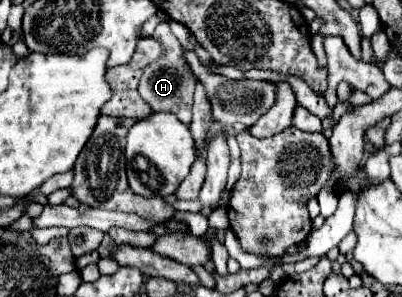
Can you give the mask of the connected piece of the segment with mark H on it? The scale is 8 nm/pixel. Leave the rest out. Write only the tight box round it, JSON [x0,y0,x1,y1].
[139,23,197,125]

